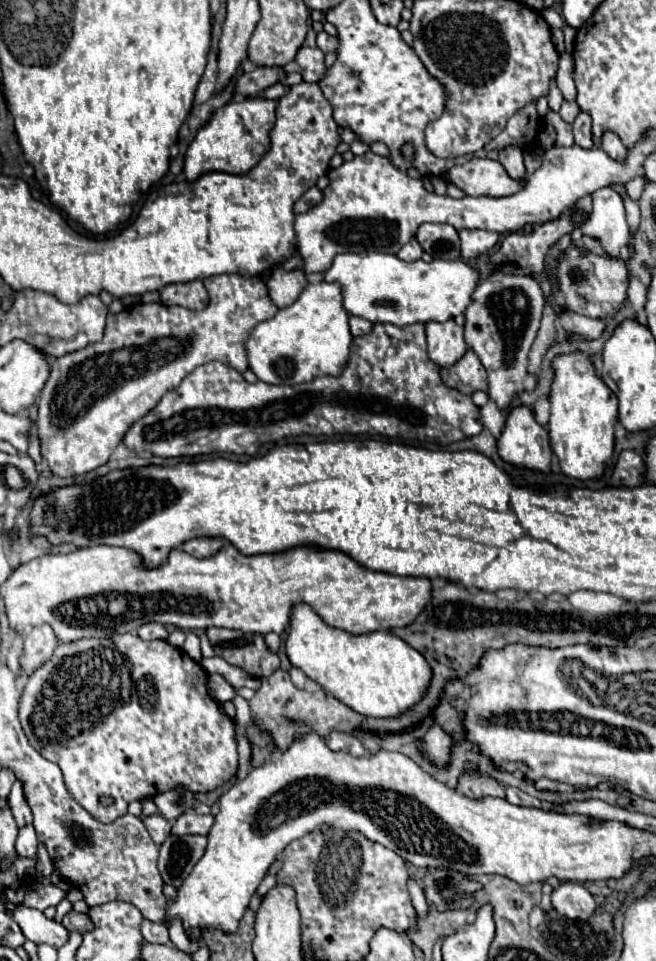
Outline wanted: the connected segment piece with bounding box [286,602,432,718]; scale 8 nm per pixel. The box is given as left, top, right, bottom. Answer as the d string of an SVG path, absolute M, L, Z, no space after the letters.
M302 602L294 604L290 612L286 654L294 666L334 698L352 710L374 718L388 718L406 712L422 698L432 678L424 656L398 636L390 632L354 636L346 630L328 626L314 608Z

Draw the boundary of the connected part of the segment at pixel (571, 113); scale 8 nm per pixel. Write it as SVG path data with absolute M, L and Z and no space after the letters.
M564 100L562 102L562 108L560 108L560 116L562 116L562 120L566 120L566 122L574 122L574 118L578 116L578 112L580 112L580 106L576 104L576 102L568 102L568 100Z

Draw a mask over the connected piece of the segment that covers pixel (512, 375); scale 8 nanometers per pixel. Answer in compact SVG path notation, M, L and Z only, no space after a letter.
M498 270L478 284L470 308L466 308L464 340L486 368L490 382L488 394L498 408L506 408L514 394L524 390L524 378L528 376L528 350L536 338L542 308L544 294L532 276L502 274Z

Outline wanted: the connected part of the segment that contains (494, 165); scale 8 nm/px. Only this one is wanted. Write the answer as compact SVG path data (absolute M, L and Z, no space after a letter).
M472 158L446 170L444 180L458 186L466 196L510 196L522 190L524 182L512 180L500 162L488 158Z

